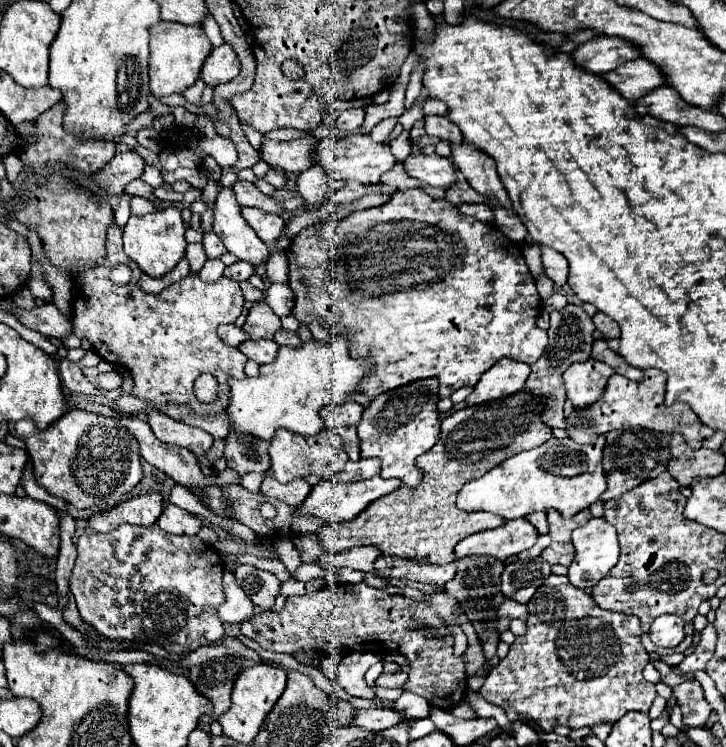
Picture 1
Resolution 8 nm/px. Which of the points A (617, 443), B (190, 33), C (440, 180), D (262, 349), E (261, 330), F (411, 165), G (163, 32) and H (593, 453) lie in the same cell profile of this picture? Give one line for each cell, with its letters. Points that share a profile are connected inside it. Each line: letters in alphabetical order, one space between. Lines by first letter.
A
B G
C F
D
E
H

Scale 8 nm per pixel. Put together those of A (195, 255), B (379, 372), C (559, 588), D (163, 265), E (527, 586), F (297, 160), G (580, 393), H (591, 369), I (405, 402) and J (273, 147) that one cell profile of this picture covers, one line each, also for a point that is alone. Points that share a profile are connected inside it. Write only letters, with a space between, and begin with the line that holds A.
A
B
C
D
E
F J
G H
I

